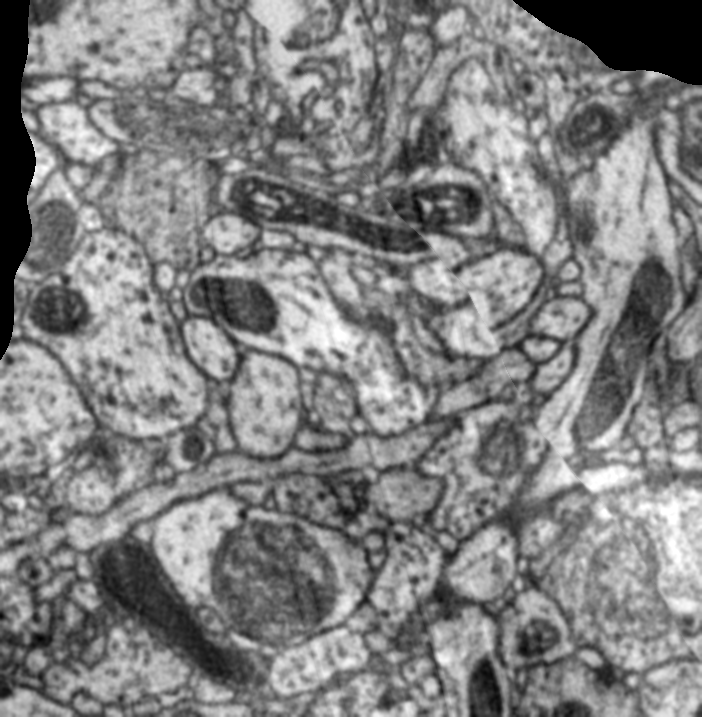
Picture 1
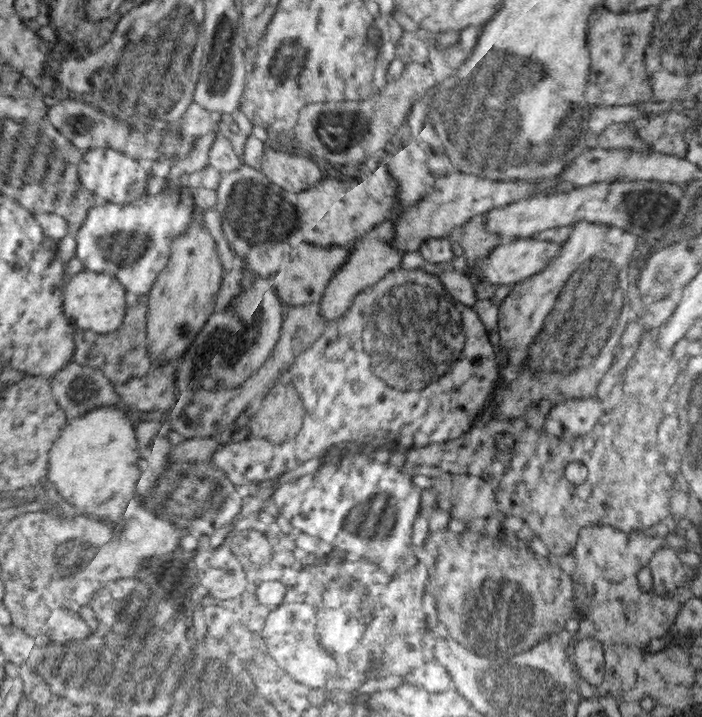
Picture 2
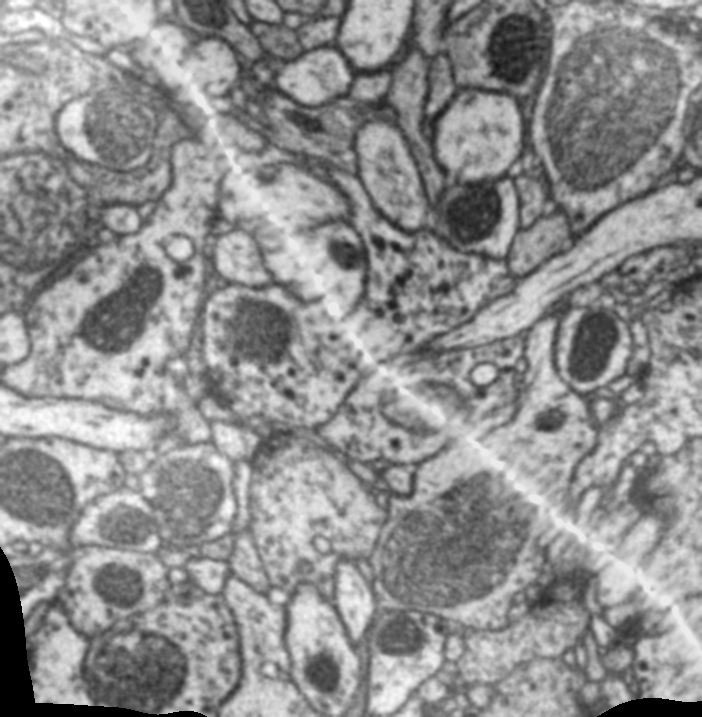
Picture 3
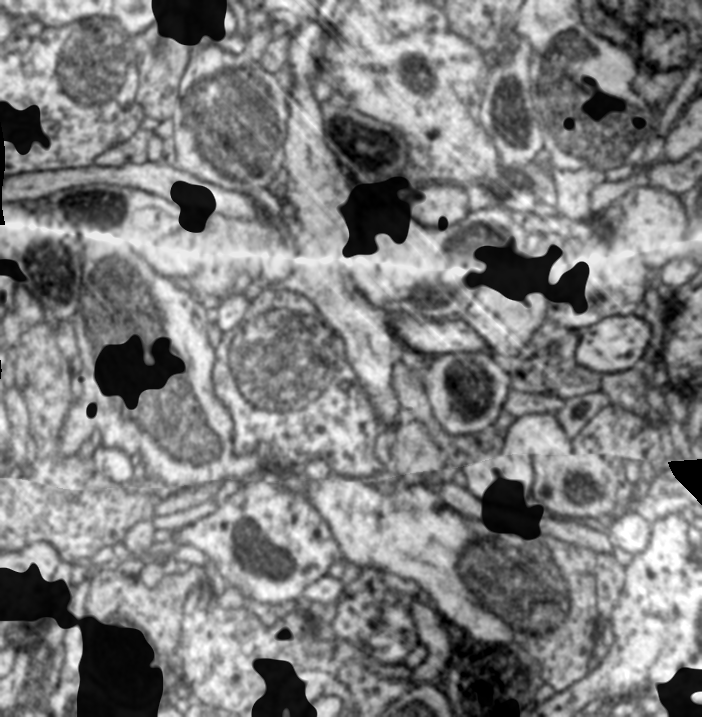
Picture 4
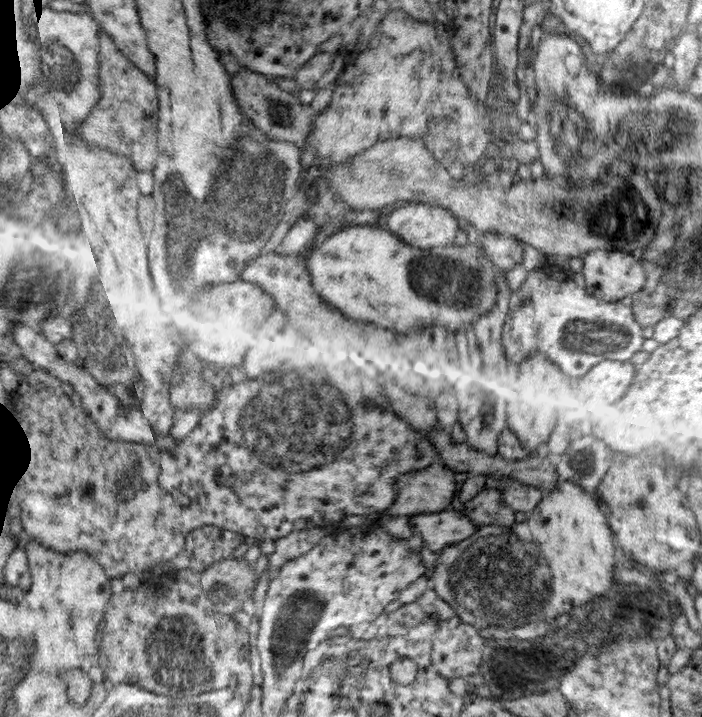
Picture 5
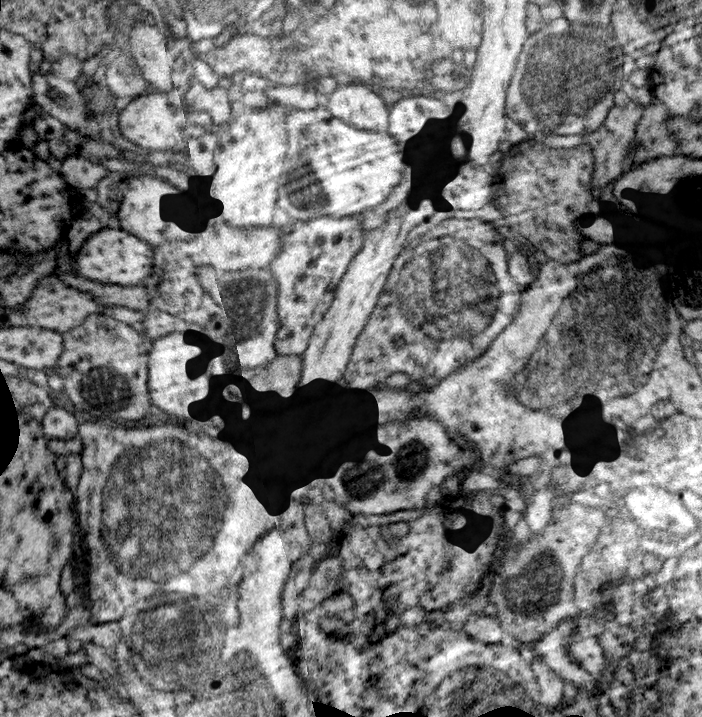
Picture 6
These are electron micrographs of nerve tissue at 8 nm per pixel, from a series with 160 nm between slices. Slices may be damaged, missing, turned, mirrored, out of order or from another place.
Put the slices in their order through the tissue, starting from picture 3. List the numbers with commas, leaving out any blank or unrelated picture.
3, 6, 4, 2, 5, 1

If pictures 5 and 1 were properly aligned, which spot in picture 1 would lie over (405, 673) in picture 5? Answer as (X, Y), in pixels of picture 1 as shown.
(351, 707)

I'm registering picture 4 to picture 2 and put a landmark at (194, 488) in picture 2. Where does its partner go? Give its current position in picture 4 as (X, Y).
(436, 526)

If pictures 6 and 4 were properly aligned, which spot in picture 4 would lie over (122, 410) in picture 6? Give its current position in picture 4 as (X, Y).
(553, 500)

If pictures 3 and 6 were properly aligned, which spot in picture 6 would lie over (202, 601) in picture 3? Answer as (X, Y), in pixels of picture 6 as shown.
(666, 82)

